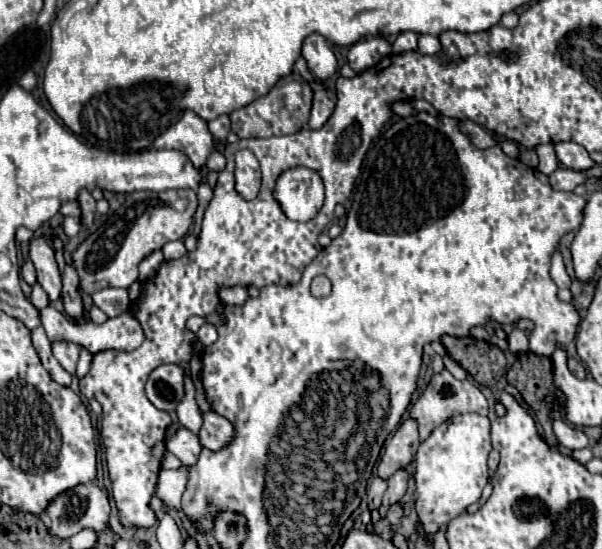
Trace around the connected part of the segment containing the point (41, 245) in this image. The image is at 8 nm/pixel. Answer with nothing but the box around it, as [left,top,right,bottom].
[29,234,61,300]

